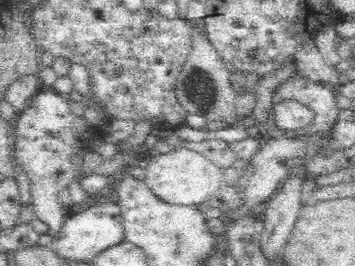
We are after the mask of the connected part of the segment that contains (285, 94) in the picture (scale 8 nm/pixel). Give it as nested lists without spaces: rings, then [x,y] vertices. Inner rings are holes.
[[[296,70],[273,93],[271,103],[276,105],[286,100],[296,100],[307,105],[313,116],[308,122],[308,129],[330,129],[337,111],[336,91],[331,86],[312,80]]]

